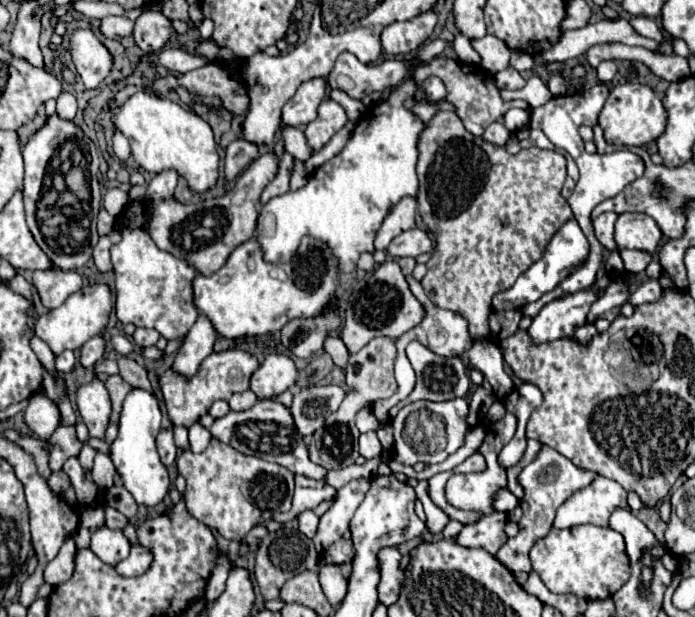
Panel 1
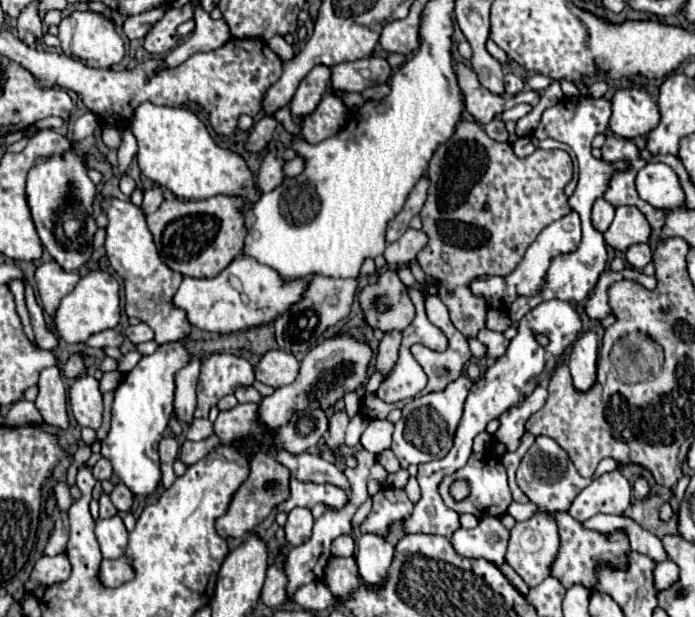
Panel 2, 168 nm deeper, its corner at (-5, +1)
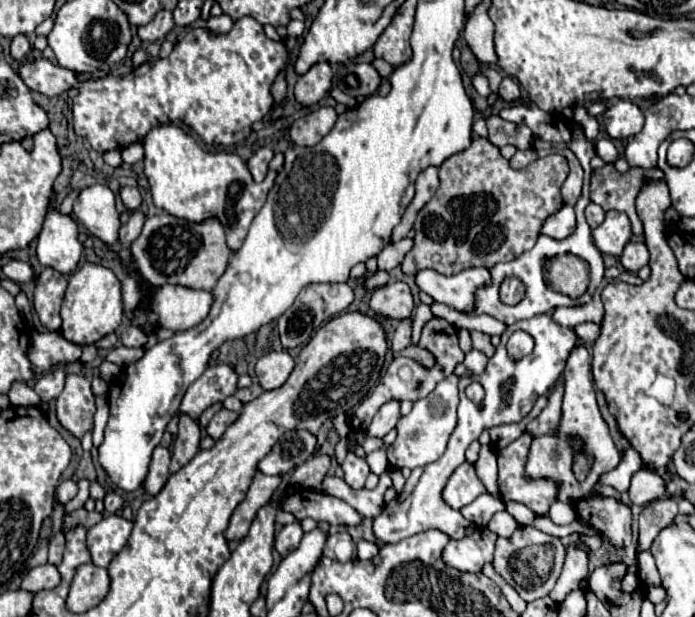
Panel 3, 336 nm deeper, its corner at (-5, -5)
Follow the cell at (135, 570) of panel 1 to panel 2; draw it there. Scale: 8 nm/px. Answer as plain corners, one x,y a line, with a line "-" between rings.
121,557
121,559
103,559
99,565
99,573
97,579
101,581
101,585
105,587
119,587
121,583
133,579
133,569
129,567
129,559

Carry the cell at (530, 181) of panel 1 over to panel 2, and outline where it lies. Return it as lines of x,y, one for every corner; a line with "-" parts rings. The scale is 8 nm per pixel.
461,121
455,135
435,151
427,175
431,185
419,217
423,223
421,231
429,241
415,259
427,277
439,281
439,299
449,309
453,325
465,337
475,337
477,331
485,327
487,305
483,299
469,295
469,279
475,279
477,275
509,275
509,271
513,271
513,267
517,267
517,263
523,259
535,237
549,223
565,217
571,211
563,189
573,177
573,163
571,157
561,149
537,149
533,155
519,159
513,155
509,143
493,141
483,127
473,121

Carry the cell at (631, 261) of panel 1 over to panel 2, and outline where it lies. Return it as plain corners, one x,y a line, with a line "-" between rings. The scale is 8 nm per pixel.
635,243
625,251
625,259
631,267
643,269
647,263
651,263
651,249
647,243

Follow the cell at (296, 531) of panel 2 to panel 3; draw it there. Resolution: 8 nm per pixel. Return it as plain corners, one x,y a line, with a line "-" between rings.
295,521
295,523
289,523
289,525
285,525
281,531
279,531
279,535
277,535
277,539
275,539
275,549
281,553
281,557
285,557
285,555
289,555
293,549
297,549
297,545
301,543
301,537
303,537
303,529
301,529
301,523
299,521

